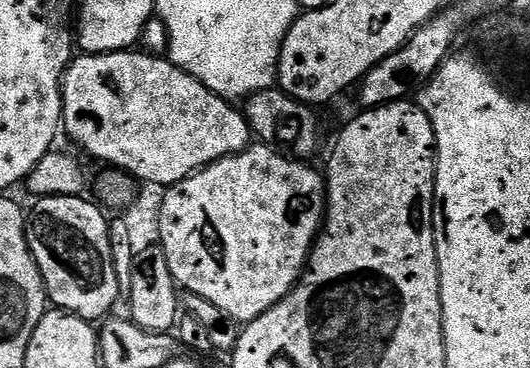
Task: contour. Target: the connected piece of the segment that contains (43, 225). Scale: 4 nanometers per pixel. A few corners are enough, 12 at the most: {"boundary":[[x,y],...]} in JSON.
{"boundary":[[39,198],[29,247],[58,310],[104,319],[122,297],[110,219]]}

